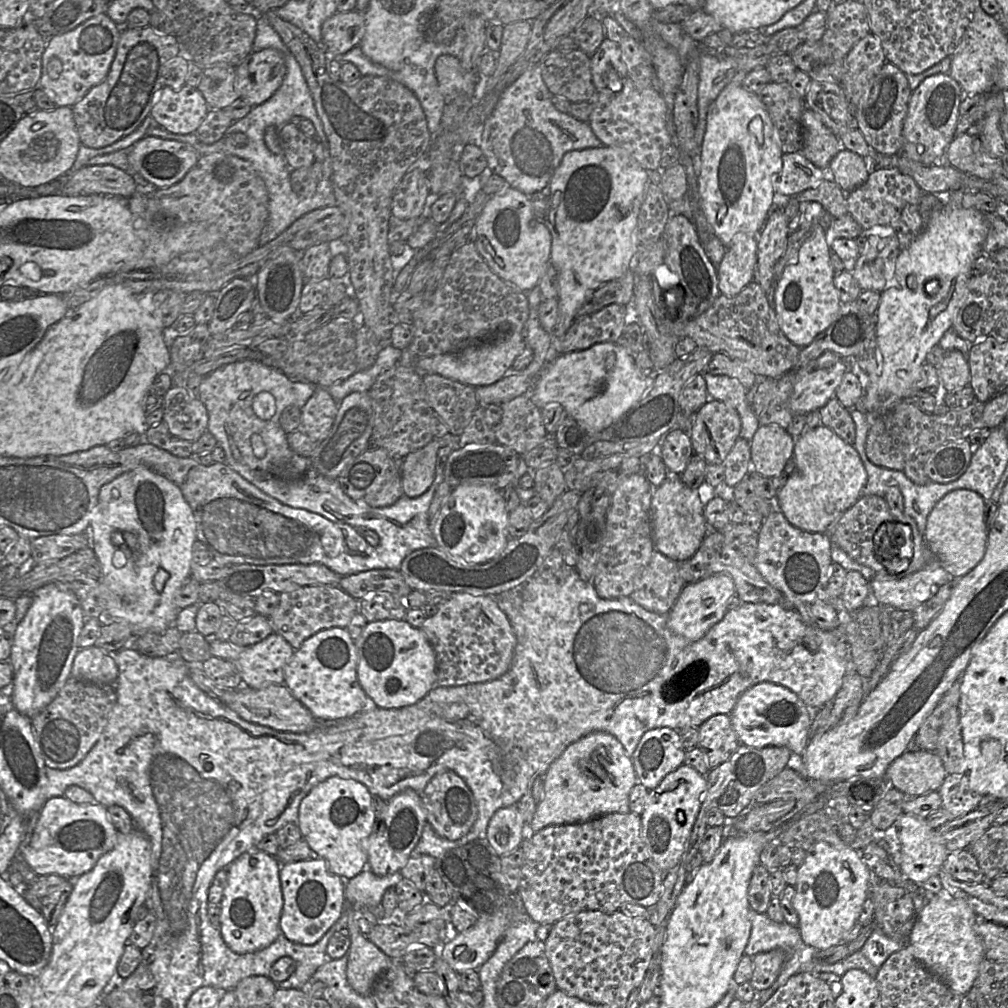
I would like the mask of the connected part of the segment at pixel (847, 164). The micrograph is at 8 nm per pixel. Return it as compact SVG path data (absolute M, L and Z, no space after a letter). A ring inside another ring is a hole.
M847 149L837 153L828 168L832 171L834 181L844 192L851 192L865 183L871 173L868 159Z

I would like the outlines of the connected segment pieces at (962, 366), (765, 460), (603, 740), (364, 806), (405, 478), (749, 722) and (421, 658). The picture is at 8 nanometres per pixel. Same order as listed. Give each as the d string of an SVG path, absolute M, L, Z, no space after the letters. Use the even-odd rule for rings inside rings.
M959 350L946 351L937 372L947 392L957 391L970 385L968 357Z
M777 424L760 425L751 440L752 471L773 478L793 456L794 438Z
M594 731L569 744L543 776L544 795L536 805L528 831L550 825L584 822L607 813L629 812L629 794L637 783L631 758L615 736Z
M332 776L313 787L301 800L297 825L313 853L323 858L329 870L350 880L367 868L367 840L376 820L373 798L359 781Z
M434 437L427 445L406 455L400 465L404 495L417 497L431 486L436 469L438 449L448 445Z
M766 681L754 684L741 693L729 715L741 744L756 748L785 746L791 752L802 755L809 742L814 712L789 688Z
M405 619L368 622L354 643L358 681L373 706L384 709L410 706L436 686L435 651L423 631Z

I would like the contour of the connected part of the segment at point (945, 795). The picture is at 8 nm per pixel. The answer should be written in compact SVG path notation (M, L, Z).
M947 774L938 792L942 799L941 807L949 813L950 820L975 810L982 798L980 794L971 789L967 774Z

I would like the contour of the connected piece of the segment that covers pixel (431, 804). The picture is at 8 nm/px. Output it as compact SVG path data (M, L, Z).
M447 770L435 775L421 796L426 821L440 837L458 840L470 832L478 817L478 809L472 791L455 772Z

